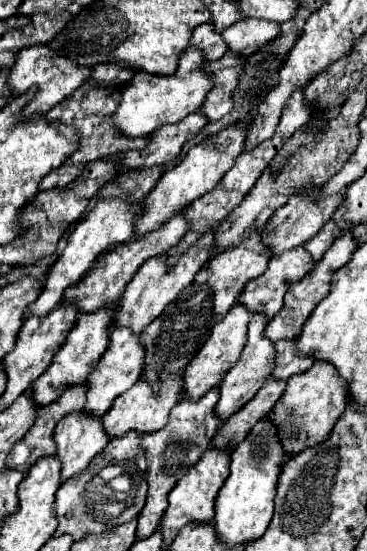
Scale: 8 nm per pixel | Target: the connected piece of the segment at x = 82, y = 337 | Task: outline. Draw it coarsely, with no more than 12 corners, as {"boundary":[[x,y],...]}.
{"boundary":[[115,307],[77,317],[31,385],[39,407],[83,383],[109,345]]}

